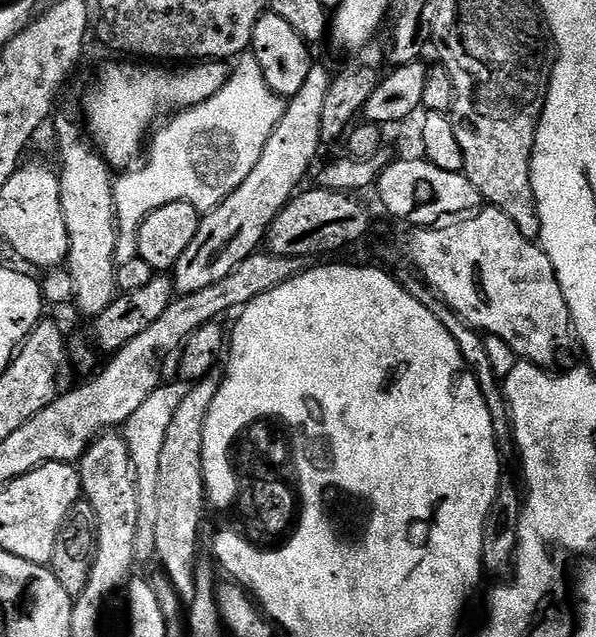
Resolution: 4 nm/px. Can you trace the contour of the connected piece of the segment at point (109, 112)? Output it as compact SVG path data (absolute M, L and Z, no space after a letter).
M197 61L192 65L178 66L181 67L178 71L168 71L165 68L168 66L165 65L132 67L129 63L132 62L111 64L105 71L105 80L98 87L91 88L89 96L85 99L83 123L87 128L88 138L95 141L97 150L104 154L105 162L113 169L132 168L142 158L143 144L150 132L154 130L153 118L156 115L166 114L165 116L168 116L170 113L185 111L188 107L194 107L211 97L215 97L215 93L219 93L219 89L223 89L223 85L227 85L231 74L230 64L225 61Z

